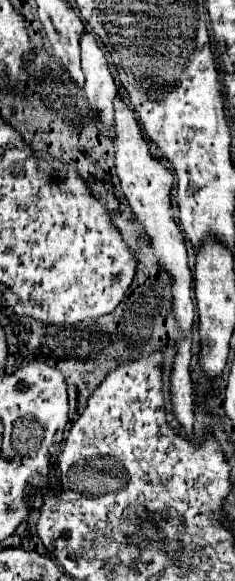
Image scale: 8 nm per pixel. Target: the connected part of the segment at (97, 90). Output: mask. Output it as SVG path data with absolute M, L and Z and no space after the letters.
M84 31L80 37L80 55L82 55L82 71L86 75L86 97L90 107L98 111L104 125L114 125L114 97L118 95L114 77L106 63L104 53L98 49L96 39L90 31Z

